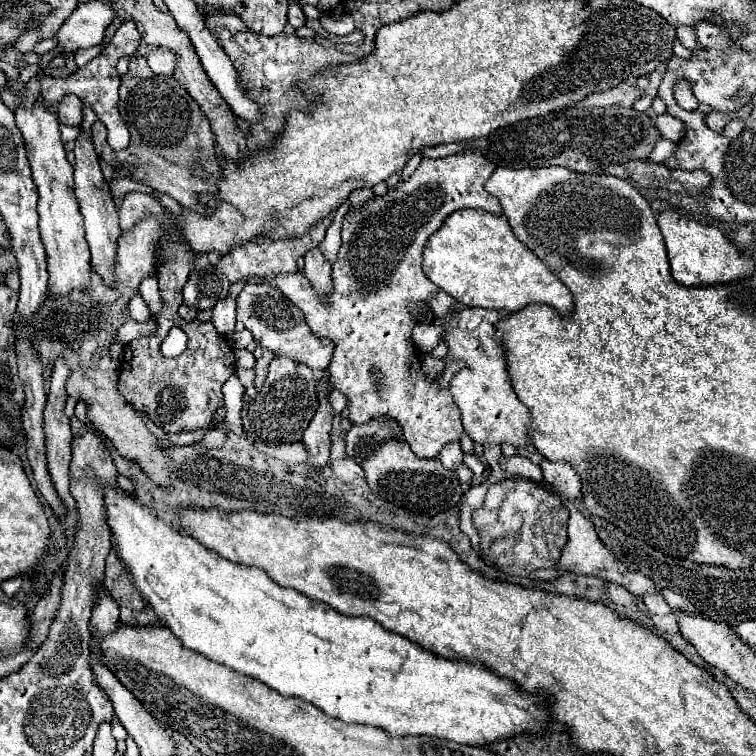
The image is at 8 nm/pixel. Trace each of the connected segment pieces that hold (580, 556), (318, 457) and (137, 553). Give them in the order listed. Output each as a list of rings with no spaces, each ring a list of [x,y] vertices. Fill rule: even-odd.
[[[569,500],[565,502],[565,506],[569,508],[569,526],[567,526],[567,534],[569,540],[561,550],[561,560],[557,564],[559,572],[575,572],[575,574],[591,574],[597,578],[603,578],[605,582],[613,582],[613,584],[621,584],[623,588],[627,588],[631,594],[635,596],[645,596],[645,594],[653,594],[655,592],[655,584],[649,580],[649,577],[639,574],[639,572],[631,572],[629,568],[625,568],[599,540],[599,536],[593,530],[593,524],[589,518],[585,518]]]
[[[319,378],[319,384],[317,384],[317,390],[319,390],[319,410],[317,414],[313,416],[309,428],[303,432],[303,444],[309,452],[309,458],[307,458],[307,464],[311,464],[313,468],[321,470],[325,468],[327,460],[329,460],[329,448],[331,448],[331,438],[329,438],[329,430],[331,430],[331,420],[333,420],[333,414],[331,414],[331,408],[327,406],[327,392],[325,392],[325,378]]]
[[[105,486],[103,488],[103,500],[107,506],[107,524],[113,532],[113,548],[117,550],[119,560],[127,566],[127,570],[131,572],[133,578],[133,586],[139,592],[139,596],[151,606],[151,610],[157,614],[157,618],[171,628],[171,632],[181,640],[183,646],[187,646],[189,650],[195,650],[203,656],[207,656],[213,662],[225,664],[229,668],[233,668],[239,674],[251,676],[261,680],[263,684],[267,684],[269,688],[277,690],[283,696],[297,696],[303,698],[311,704],[315,704],[317,708],[321,708],[323,712],[327,712],[329,716],[335,716],[343,722],[357,722],[357,724],[371,724],[377,728],[383,728],[385,732],[389,732],[391,736],[407,736],[407,734],[425,734],[425,736],[435,736],[435,738],[445,738],[445,740],[453,740],[457,744],[469,744],[469,746],[485,746],[491,744],[495,740],[519,734],[519,732],[535,732],[541,730],[547,724],[547,702],[545,698],[537,696],[537,694],[527,694],[521,692],[511,680],[507,678],[499,678],[495,672],[487,670],[483,664],[469,664],[469,662],[461,662],[461,660],[445,660],[445,658],[437,658],[431,652],[419,648],[415,642],[387,632],[379,622],[359,616],[359,618],[351,618],[351,616],[343,616],[339,612],[335,612],[331,606],[327,606],[325,602],[315,602],[303,594],[299,594],[297,590],[289,590],[289,588],[281,588],[279,584],[275,584],[261,568],[251,568],[251,566],[241,566],[241,564],[233,564],[225,558],[221,558],[217,552],[207,550],[205,546],[201,546],[195,538],[191,536],[183,536],[177,530],[173,530],[167,522],[159,520],[141,500],[125,494],[121,488],[115,486]]]

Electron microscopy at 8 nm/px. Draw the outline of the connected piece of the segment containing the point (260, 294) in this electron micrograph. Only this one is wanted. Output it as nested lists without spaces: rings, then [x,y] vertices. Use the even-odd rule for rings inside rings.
[[[247,282],[243,286],[243,290],[237,296],[237,320],[245,324],[245,328],[253,334],[253,340],[259,346],[275,354],[285,354],[297,362],[303,362],[315,372],[325,370],[331,362],[333,342],[329,338],[315,336],[307,328],[307,322],[303,320],[303,312],[295,304],[291,304],[269,282],[251,282],[251,284]]]

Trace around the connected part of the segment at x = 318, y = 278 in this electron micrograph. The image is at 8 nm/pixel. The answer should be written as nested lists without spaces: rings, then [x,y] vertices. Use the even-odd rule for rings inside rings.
[[[319,246],[307,250],[305,254],[305,276],[319,294],[325,294],[331,288],[331,264],[325,260]]]

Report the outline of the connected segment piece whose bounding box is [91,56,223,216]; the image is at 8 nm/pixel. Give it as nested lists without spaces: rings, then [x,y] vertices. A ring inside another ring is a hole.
[[[133,56],[129,62],[129,72],[121,78],[119,110],[129,126],[131,142],[125,150],[113,150],[105,140],[103,122],[95,122],[91,126],[91,138],[97,154],[109,164],[121,164],[131,172],[133,180],[139,180],[157,192],[169,194],[185,208],[203,216],[209,214],[211,210],[201,202],[201,198],[217,194],[217,182],[223,178],[223,172],[217,160],[209,120],[195,100],[183,90],[183,86],[173,76],[153,74],[143,56]],[[195,166],[201,166],[207,176],[195,176]]]

